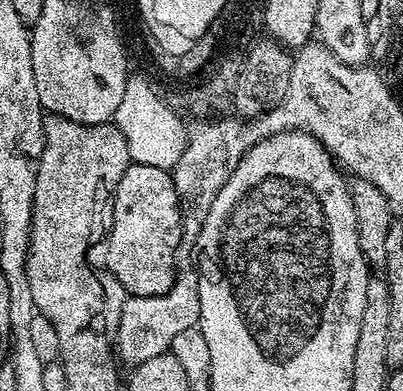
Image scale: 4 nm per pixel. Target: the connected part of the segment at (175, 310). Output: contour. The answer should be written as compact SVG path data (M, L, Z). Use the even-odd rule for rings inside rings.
M179 255L176 259L175 282L164 295L154 296L128 296L125 297L122 306L122 315L119 318L116 331L115 351L121 361L128 366L135 366L148 361L149 358L158 358L158 354L169 351L175 335L183 330L197 327L201 316L201 303L199 301L198 278L195 261L191 255Z

